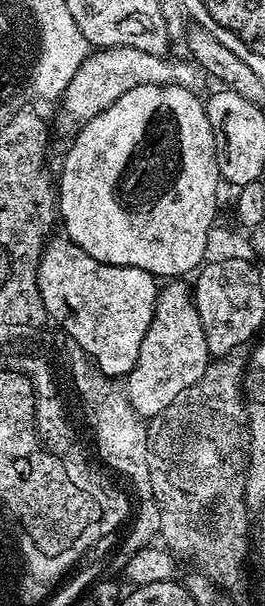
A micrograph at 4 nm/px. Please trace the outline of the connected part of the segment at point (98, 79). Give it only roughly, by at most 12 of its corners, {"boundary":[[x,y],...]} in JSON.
{"boundary":[[112,46],[80,64],[60,105],[73,128],[144,84],[201,91],[193,60]]}

